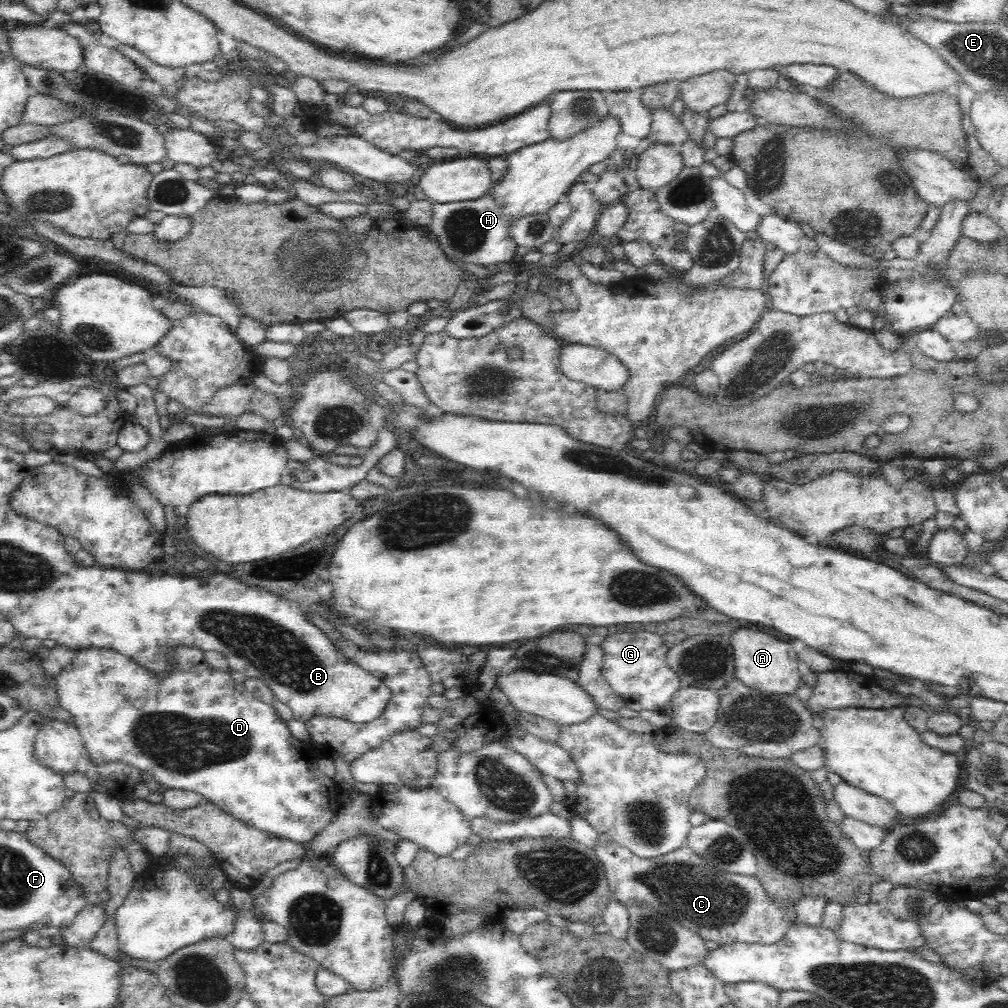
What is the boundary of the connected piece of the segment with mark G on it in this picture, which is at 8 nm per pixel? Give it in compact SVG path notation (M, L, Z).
M640 630L634 634L618 632L607 636L602 642L604 662L602 676L609 682L610 690L624 700L625 707L633 711L661 712L671 696L680 687L680 679L666 662L668 647L664 645L661 631L658 634Z

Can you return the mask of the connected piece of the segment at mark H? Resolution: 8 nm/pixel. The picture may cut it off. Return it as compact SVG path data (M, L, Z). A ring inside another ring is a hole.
M609 114L606 120L596 122L588 130L579 132L568 140L556 141L548 138L539 144L520 148L504 156L504 160L508 163L507 169L500 180L494 182L492 188L489 188L484 196L480 196L476 200L456 200L456 202L446 204L432 203L432 222L428 228L431 229L443 254L456 264L458 262L476 264L476 266L484 266L492 270L496 270L498 264L512 261L518 248L512 239L512 222L516 222L522 217L540 213L547 214L558 203L558 198L567 194L569 188L572 188L574 180L578 179L589 166L601 161L608 162L608 158L617 150L616 134L620 130L619 121Z

